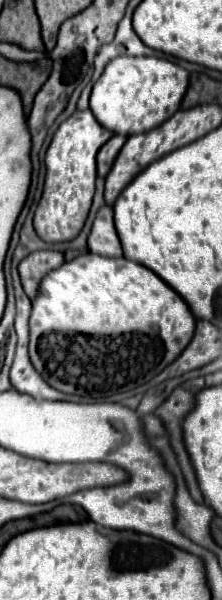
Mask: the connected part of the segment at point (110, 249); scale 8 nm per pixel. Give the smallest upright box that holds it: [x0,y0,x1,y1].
[87,206,123,258]

